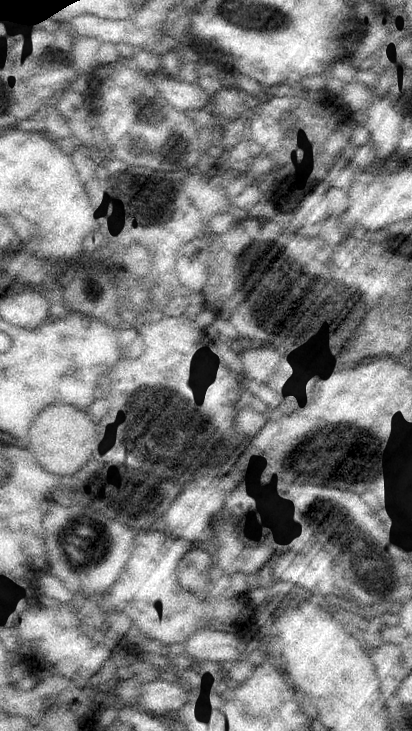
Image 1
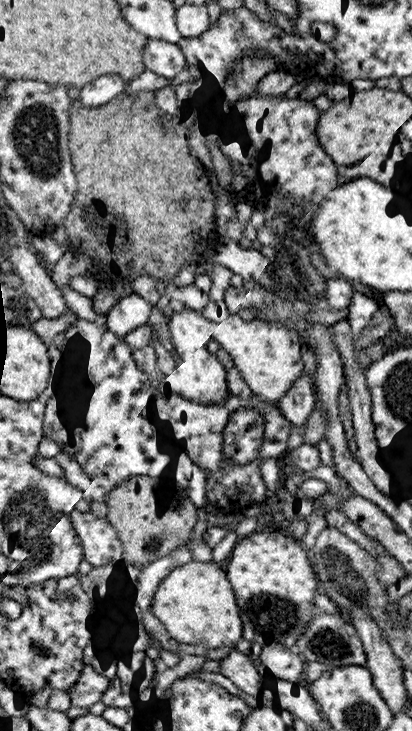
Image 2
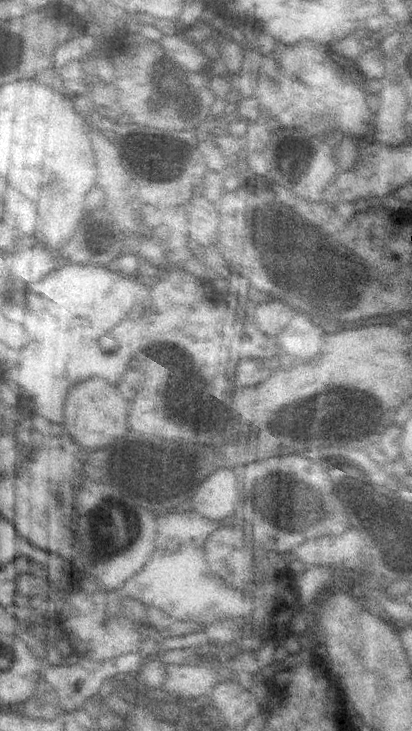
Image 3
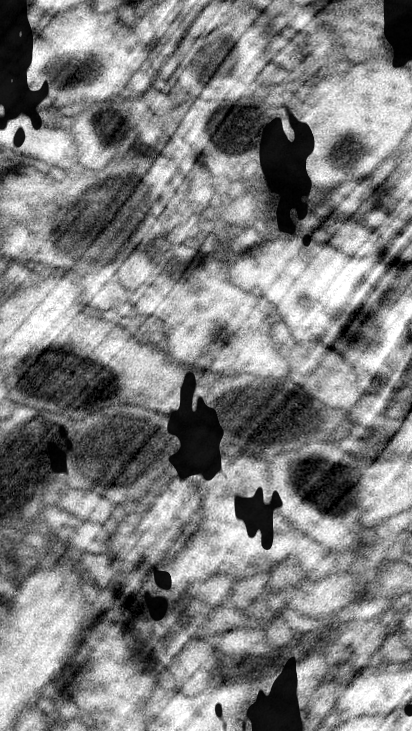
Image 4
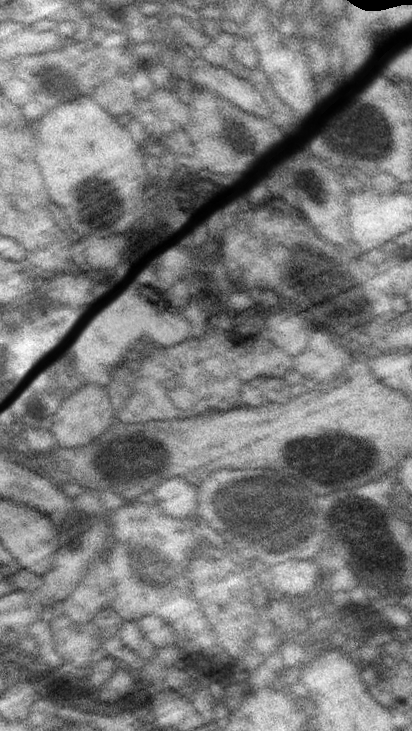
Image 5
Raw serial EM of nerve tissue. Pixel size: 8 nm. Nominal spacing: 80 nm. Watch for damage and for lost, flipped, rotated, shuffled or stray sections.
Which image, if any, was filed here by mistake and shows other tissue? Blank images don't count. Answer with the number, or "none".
2

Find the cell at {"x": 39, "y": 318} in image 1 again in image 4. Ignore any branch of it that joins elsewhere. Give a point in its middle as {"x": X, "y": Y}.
{"x": 349, "y": 237}

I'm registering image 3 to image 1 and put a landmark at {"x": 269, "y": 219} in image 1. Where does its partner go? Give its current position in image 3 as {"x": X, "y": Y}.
{"x": 276, "y": 179}

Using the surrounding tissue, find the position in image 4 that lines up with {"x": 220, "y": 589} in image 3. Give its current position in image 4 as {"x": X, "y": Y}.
{"x": 196, "y": 542}

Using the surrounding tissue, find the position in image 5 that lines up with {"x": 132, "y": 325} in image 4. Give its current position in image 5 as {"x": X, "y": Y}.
{"x": 280, "y": 393}

